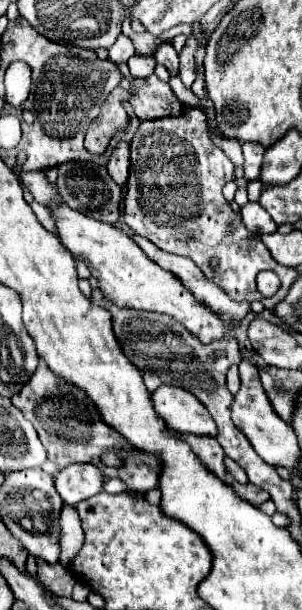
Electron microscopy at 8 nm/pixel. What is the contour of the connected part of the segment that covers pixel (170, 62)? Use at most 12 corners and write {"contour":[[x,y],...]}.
{"contour":[[171,42],[155,50],[155,60],[169,70],[179,72],[179,54]]}

